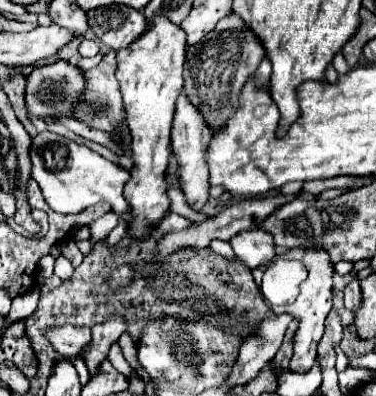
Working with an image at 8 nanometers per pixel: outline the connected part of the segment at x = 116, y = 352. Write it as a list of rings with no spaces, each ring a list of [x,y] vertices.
[[[117,342],[112,344],[107,355],[107,359],[120,373],[125,375],[127,378],[132,377],[132,375],[134,375],[134,370],[125,360],[122,354],[122,350]]]

